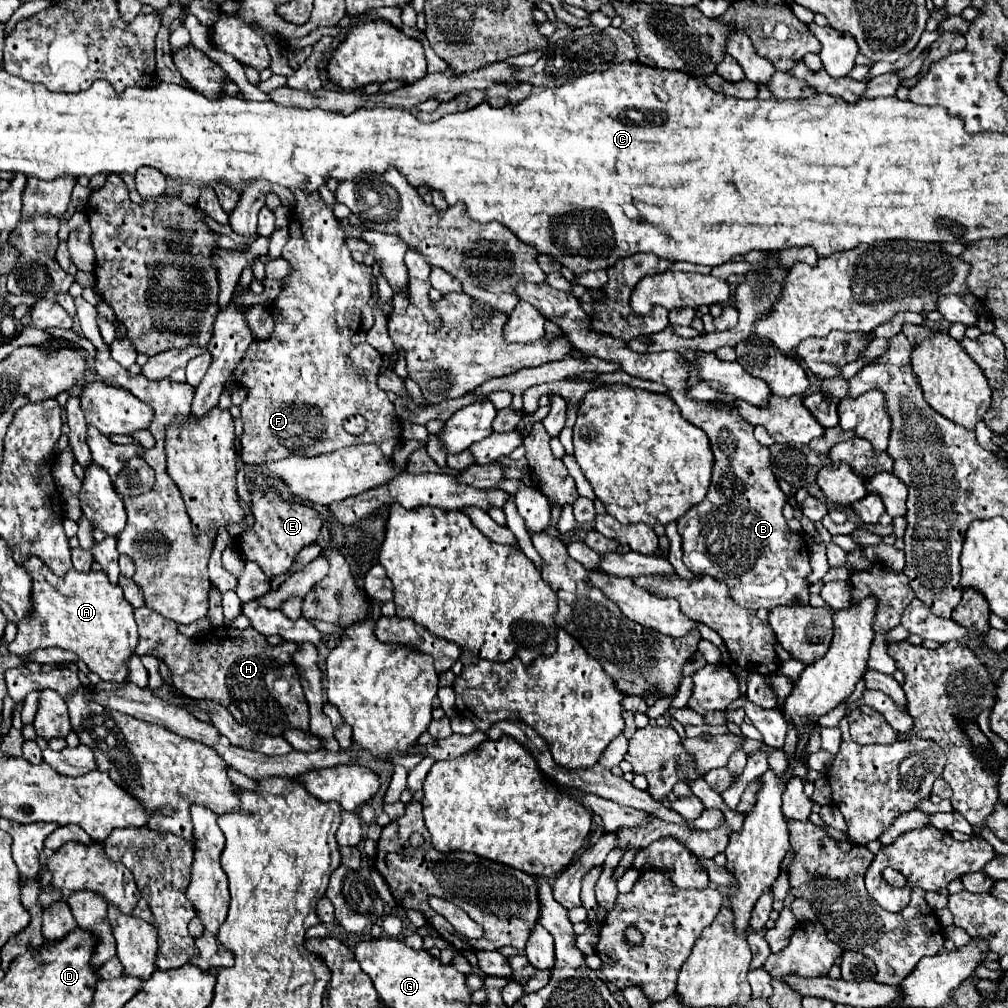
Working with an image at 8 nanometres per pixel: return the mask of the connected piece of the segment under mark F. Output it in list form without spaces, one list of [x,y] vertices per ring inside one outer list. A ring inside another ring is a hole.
[[[293,191],[295,207],[289,221],[289,241],[283,247],[285,257],[293,273],[285,279],[285,287],[273,303],[273,317],[277,327],[267,341],[253,341],[249,353],[235,369],[235,381],[249,389],[247,399],[241,403],[243,419],[243,461],[245,463],[267,463],[285,457],[311,457],[331,453],[339,447],[355,443],[379,443],[383,455],[393,455],[395,445],[401,441],[401,423],[395,415],[395,407],[377,387],[377,373],[381,371],[383,359],[369,345],[353,345],[351,337],[361,325],[361,307],[371,297],[371,267],[359,265],[351,259],[351,251],[345,247],[345,231],[339,219],[333,215],[333,207],[327,205],[321,195]],[[349,415],[363,415],[367,431],[361,437],[351,437],[343,429],[343,421]]]

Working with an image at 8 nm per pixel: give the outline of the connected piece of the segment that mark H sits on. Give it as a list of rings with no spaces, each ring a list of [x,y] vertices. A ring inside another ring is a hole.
[[[141,607],[135,609],[135,621],[139,627],[139,645],[135,649],[137,655],[153,655],[161,661],[165,661],[169,665],[169,669],[173,671],[173,683],[175,687],[191,697],[191,699],[209,699],[209,701],[217,701],[219,705],[223,705],[241,725],[247,725],[255,731],[263,731],[267,735],[281,735],[281,731],[297,727],[301,731],[309,731],[309,707],[307,707],[307,699],[303,695],[301,683],[299,683],[299,675],[295,665],[291,665],[291,655],[295,653],[297,645],[295,643],[283,643],[283,645],[267,645],[265,637],[261,633],[255,633],[255,629],[247,627],[247,629],[233,629],[229,625],[223,627],[213,627],[209,629],[205,635],[201,637],[185,637],[177,631],[177,623],[159,615],[157,611],[149,609],[149,607]],[[277,679],[285,679],[291,689],[289,693],[277,693],[273,683]]]

